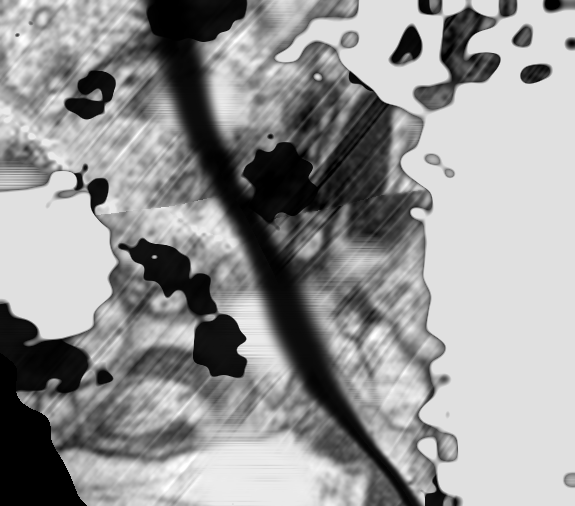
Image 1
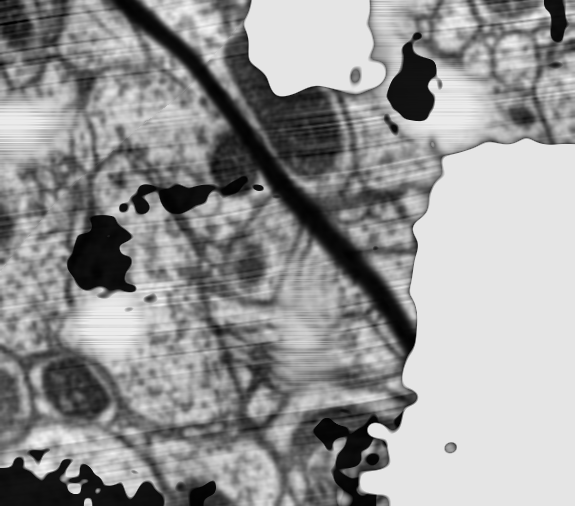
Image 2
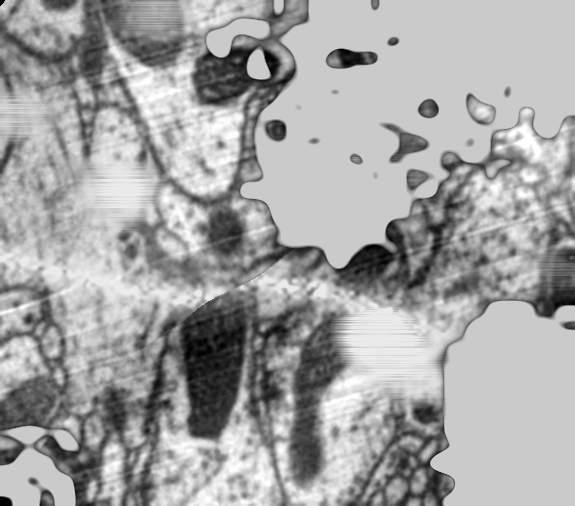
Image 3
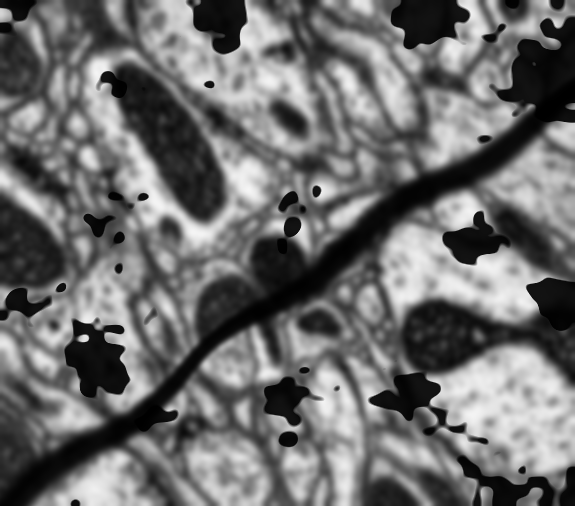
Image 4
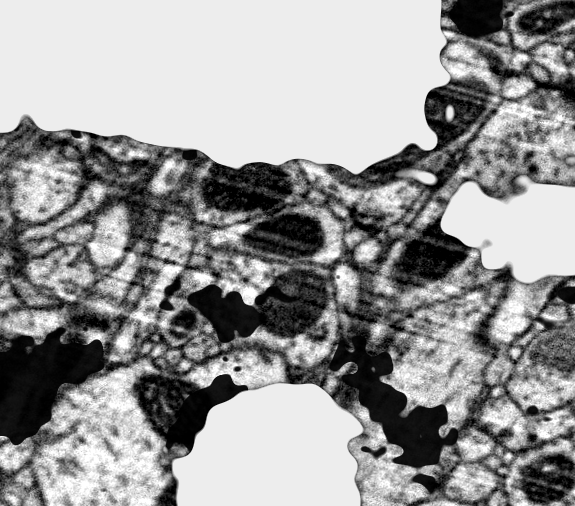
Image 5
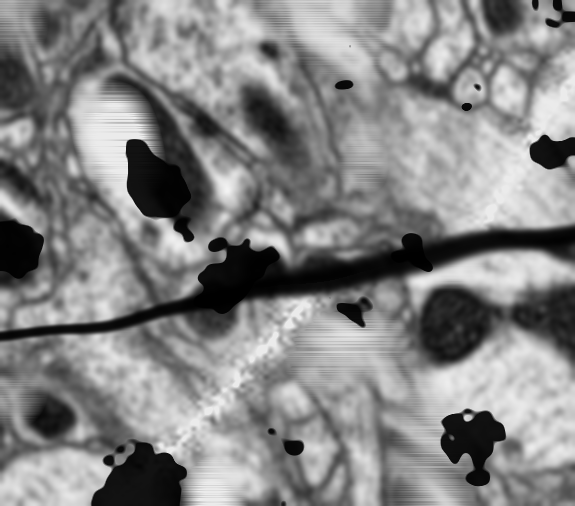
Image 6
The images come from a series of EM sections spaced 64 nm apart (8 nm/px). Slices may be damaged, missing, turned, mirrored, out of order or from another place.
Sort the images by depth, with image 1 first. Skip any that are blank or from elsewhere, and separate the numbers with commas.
1, 2, 3, 5, 6, 4

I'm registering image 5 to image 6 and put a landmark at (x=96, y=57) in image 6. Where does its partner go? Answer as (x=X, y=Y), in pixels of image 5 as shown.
(x=511, y=71)

